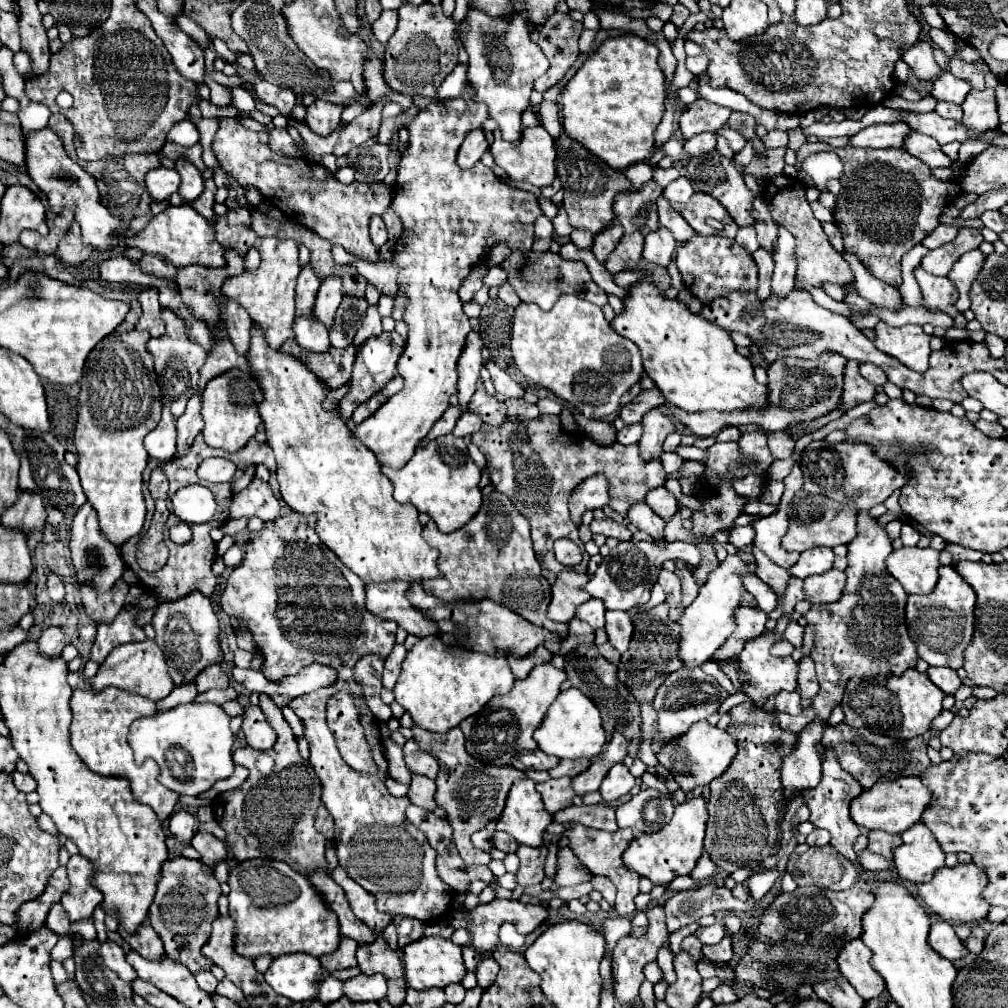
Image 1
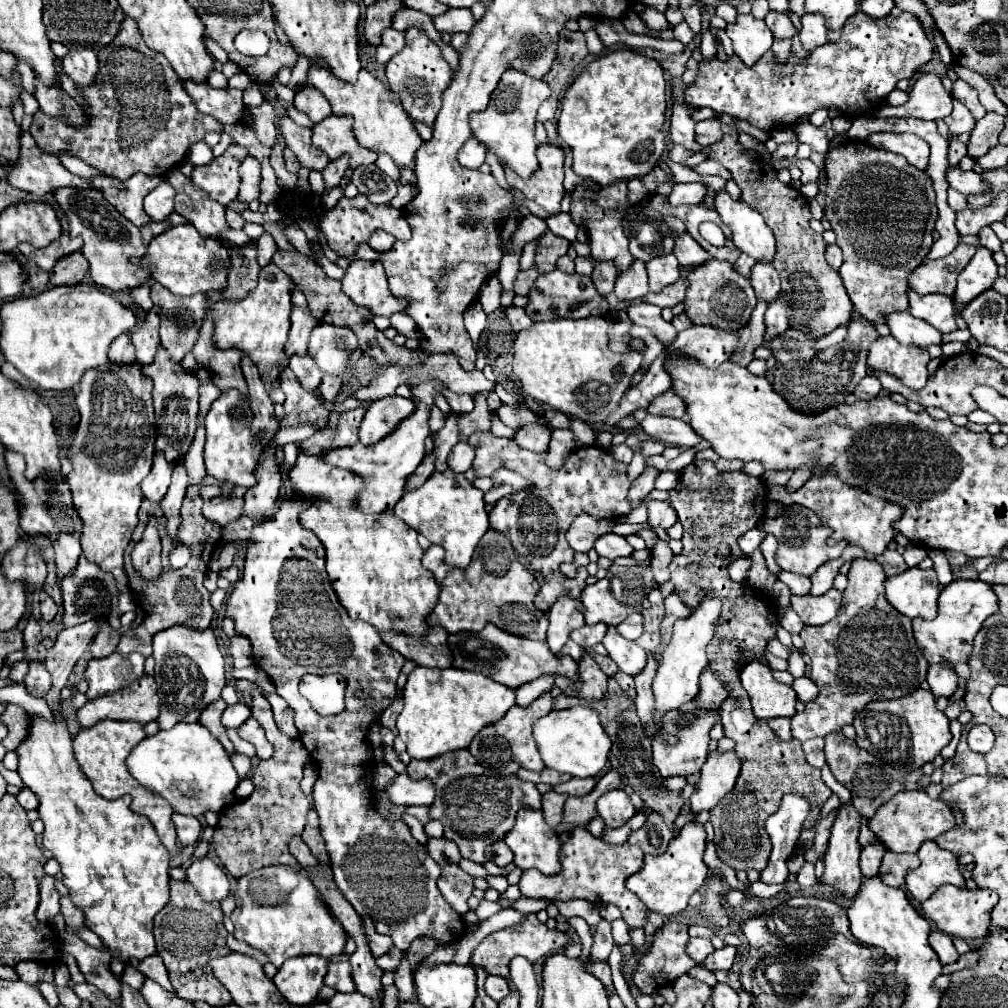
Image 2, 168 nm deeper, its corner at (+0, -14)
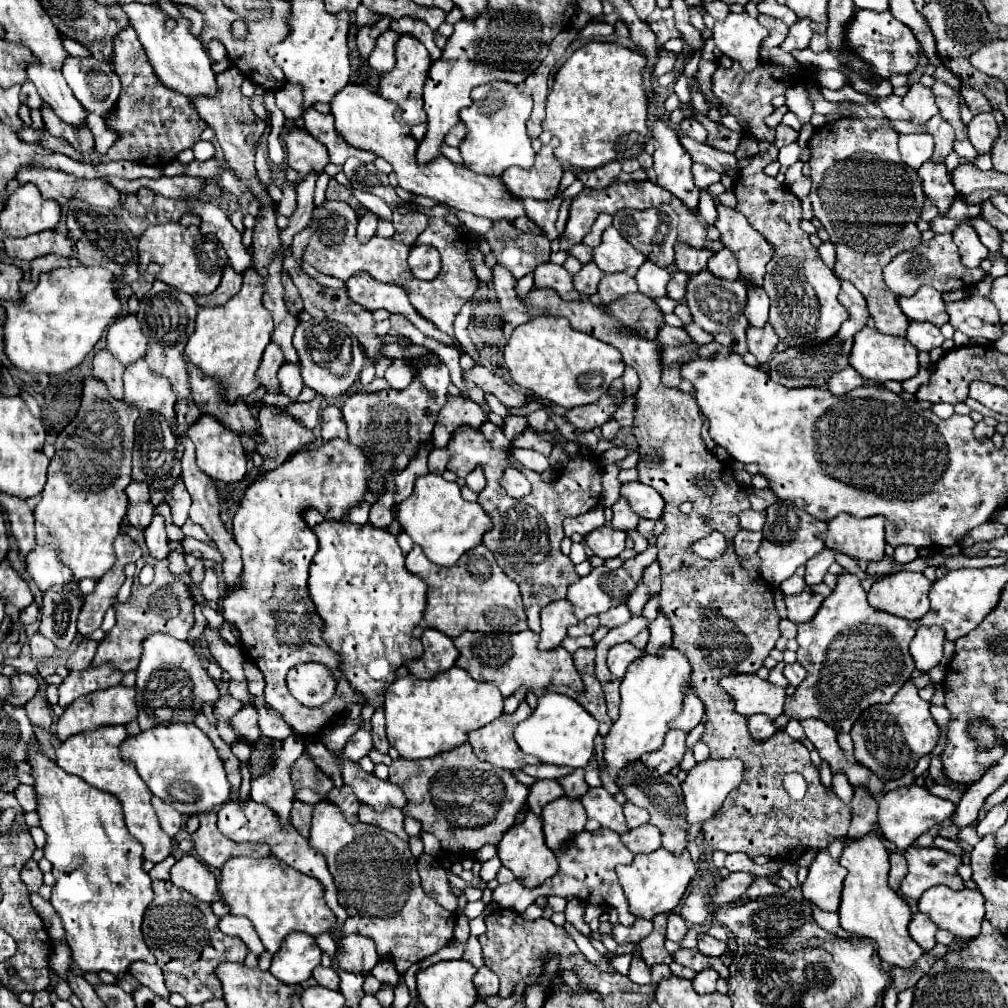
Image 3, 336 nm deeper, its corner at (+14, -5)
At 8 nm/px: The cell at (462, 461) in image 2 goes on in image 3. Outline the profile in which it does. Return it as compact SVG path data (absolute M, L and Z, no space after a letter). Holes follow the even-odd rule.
M443 448L443 450L433 450L431 454L429 454L429 460L427 460L427 464L429 464L429 472L431 474L443 474L445 472L445 466L447 466L447 460L449 460L449 454L447 454L447 450Z

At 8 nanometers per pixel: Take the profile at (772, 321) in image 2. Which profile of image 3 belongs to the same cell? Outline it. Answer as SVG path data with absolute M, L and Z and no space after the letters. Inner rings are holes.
M767 324L765 328L753 328L753 326L747 328L747 346L749 346L749 352L757 358L759 364L769 362L769 358L775 352L777 342L779 342L779 338L773 332L771 324Z

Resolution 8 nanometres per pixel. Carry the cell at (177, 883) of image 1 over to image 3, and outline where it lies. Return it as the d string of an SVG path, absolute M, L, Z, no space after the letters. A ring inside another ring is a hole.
M165 880L153 882L155 898L145 912L143 936L149 950L155 954L163 970L165 986L181 994L189 1004L203 1004L213 998L223 998L221 982L217 982L215 968L221 962L245 962L247 946L237 936L227 936L219 930L219 918L211 906L193 898L193 894L173 886Z

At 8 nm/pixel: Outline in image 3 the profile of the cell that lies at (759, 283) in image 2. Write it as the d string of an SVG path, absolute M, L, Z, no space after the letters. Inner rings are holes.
M755 286L747 288L745 316L749 324L755 328L763 328L769 322L769 298L763 288L755 288Z

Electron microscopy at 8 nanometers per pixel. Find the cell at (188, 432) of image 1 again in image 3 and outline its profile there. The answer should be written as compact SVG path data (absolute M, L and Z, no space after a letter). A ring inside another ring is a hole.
M153 516L153 522L151 522L149 528L145 530L145 540L147 540L149 554L151 554L155 560L163 560L163 558L169 554L165 524L163 524L163 518L161 518L161 516Z

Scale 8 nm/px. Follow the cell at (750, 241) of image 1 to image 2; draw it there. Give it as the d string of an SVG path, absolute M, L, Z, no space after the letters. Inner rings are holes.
M741 253L733 267L735 267L735 271L739 271L741 275L745 275L745 277L747 277L747 275L751 273L751 267L753 267L753 265L755 265L755 259L751 259L751 257L747 257L745 253Z

